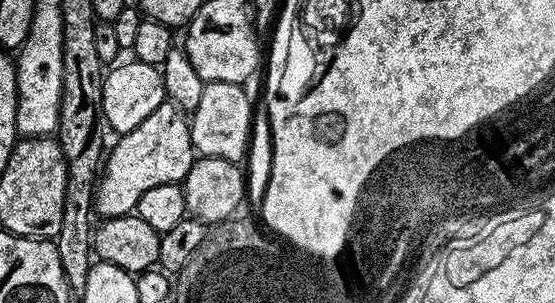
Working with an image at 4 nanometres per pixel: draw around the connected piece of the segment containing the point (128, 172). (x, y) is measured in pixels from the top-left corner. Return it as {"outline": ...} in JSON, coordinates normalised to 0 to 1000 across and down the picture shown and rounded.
{"outline":[[[295,337],[247,416],[247,429],[220,439],[207,492],[189,515],[189,561],[169,627],[169,696],[180,716],[225,713],[243,700],[247,667],[261,627],[292,607],[321,607],[341,574],[355,505],[344,475],[339,373],[312,340]]]}

